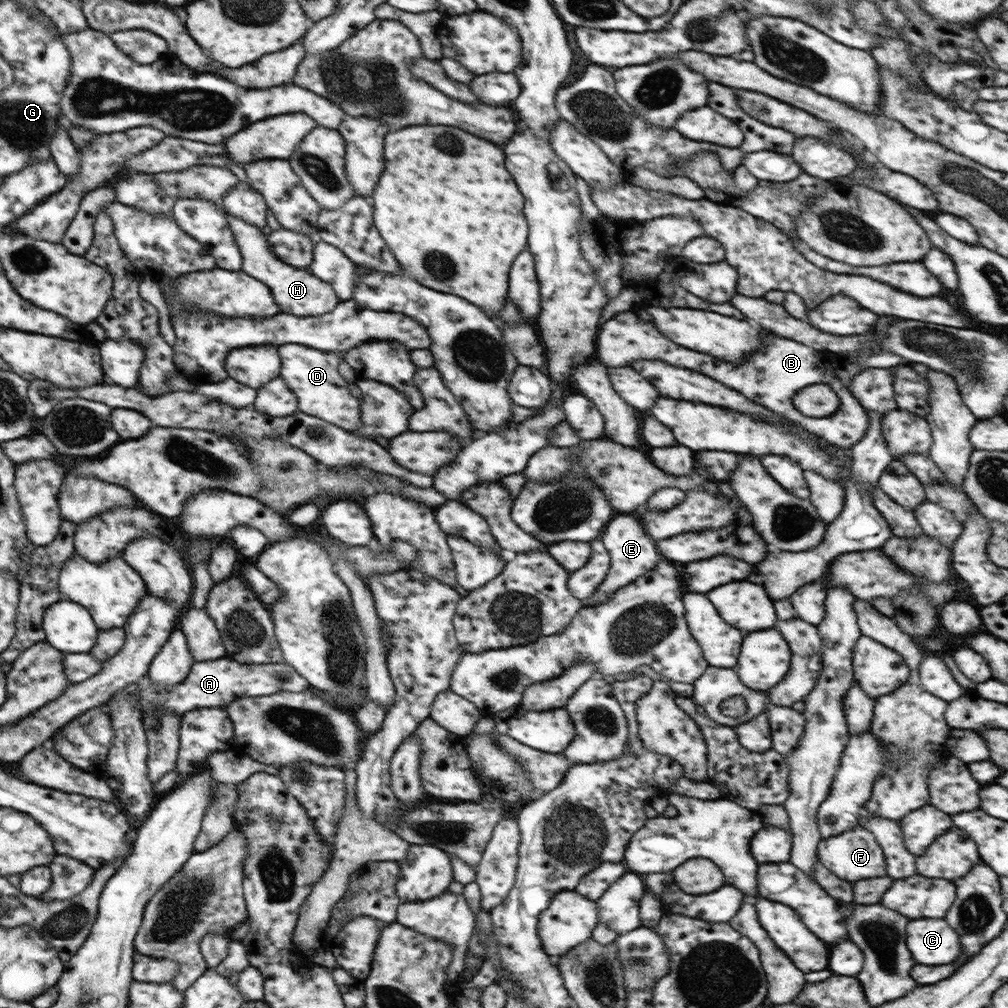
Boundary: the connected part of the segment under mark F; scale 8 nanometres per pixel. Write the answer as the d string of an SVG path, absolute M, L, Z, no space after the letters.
M856 825L853 830L822 839L818 846L818 861L832 873L848 882L886 876L886 860L882 848L872 832Z

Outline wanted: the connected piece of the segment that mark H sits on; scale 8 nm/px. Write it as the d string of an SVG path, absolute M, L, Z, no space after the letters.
M214 202L220 210L224 210L224 216L230 224L230 230L234 234L236 244L239 246L243 262L241 269L246 274L253 275L254 278L261 279L270 287L274 294L274 300L280 306L280 312L294 314L294 316L320 316L334 310L334 307L341 301L338 294L332 289L332 285L322 281L320 278L312 275L307 269L299 269L286 264L278 255L274 253L272 245L268 243L267 235L262 232L262 228L247 223L244 219L232 215L224 209L222 202Z

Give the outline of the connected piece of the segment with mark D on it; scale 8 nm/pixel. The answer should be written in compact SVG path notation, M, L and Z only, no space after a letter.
M286 344L278 348L282 356L282 378L298 397L298 410L309 416L321 419L343 430L359 430L361 422L360 400L350 393L350 386L356 384L347 382L339 372L343 362L342 352L323 352L314 347Z

